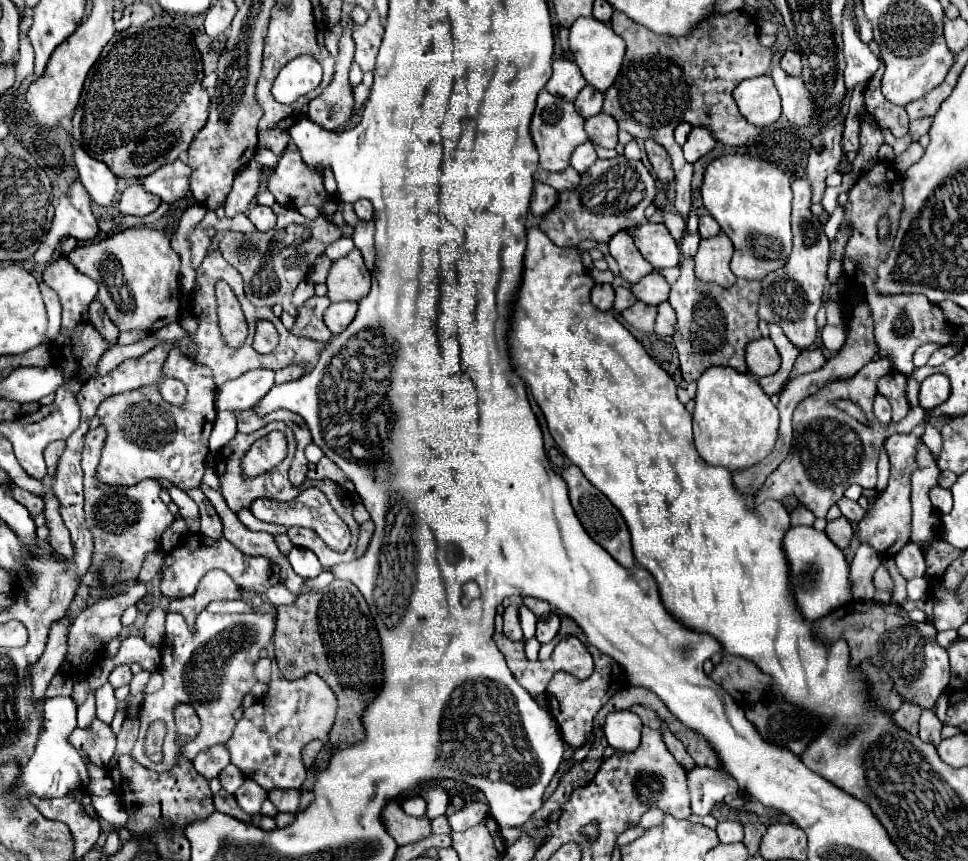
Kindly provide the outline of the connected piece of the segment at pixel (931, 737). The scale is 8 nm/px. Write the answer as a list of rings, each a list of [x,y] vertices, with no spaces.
[[[924,710],[920,716],[920,732],[918,736],[930,744],[940,744],[940,730],[942,730],[942,722],[938,720],[938,716],[934,714],[934,710]]]

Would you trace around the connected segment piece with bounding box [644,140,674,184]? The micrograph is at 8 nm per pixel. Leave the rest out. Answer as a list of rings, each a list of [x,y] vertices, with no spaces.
[[[646,140],[644,144],[646,144],[648,160],[650,160],[650,164],[652,164],[658,180],[664,182],[664,184],[670,184],[674,180],[674,172],[672,172],[672,164],[670,164],[668,152],[660,144],[656,144],[654,140]]]

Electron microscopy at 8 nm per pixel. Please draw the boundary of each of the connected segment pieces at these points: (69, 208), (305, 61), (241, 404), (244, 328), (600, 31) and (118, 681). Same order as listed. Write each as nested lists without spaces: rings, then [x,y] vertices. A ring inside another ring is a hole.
[[[74,182],[68,194],[60,198],[54,222],[33,258],[35,262],[45,265],[53,259],[56,246],[64,236],[74,236],[80,244],[86,244],[94,242],[98,234],[100,226],[90,210],[90,196],[80,182]]]
[[[298,56],[290,60],[278,74],[272,94],[278,102],[292,104],[300,96],[314,90],[322,80],[322,66],[312,56]]]
[[[250,370],[240,378],[226,382],[216,394],[216,410],[250,410],[274,386],[272,370]]]
[[[226,282],[216,284],[216,300],[218,300],[218,326],[224,342],[230,348],[240,348],[248,338],[248,322],[240,308],[240,302],[232,288]]]
[[[592,16],[576,20],[570,28],[570,50],[572,50],[574,62],[578,64],[582,76],[590,86],[598,88],[600,92],[610,88],[624,60],[624,40],[606,22],[600,22]]]
[[[122,664],[122,666],[118,666],[118,668],[112,670],[112,674],[110,674],[108,680],[110,680],[110,684],[112,684],[114,688],[120,688],[120,686],[124,686],[124,684],[130,682],[130,676],[132,676],[130,666],[128,666],[128,664]]]

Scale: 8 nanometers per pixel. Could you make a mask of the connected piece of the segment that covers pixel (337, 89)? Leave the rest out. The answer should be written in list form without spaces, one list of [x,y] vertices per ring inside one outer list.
[[[344,14],[340,24],[344,26],[344,32],[338,42],[338,56],[336,56],[336,68],[334,68],[332,82],[322,90],[320,96],[310,100],[308,104],[308,118],[314,124],[322,126],[324,130],[340,128],[352,116],[352,108],[354,108],[352,88],[348,84],[348,70],[354,58],[350,14]]]

